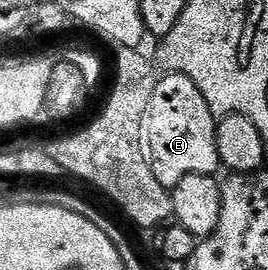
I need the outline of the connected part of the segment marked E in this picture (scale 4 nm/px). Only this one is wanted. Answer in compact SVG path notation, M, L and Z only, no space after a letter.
M176 72L160 75L155 81L153 98L149 98L149 106L141 118L141 150L145 154L145 162L149 162L149 170L153 170L153 178L157 178L163 188L170 190L189 174L215 176L221 168L216 127L217 118L209 110L201 90L197 90L192 80Z

